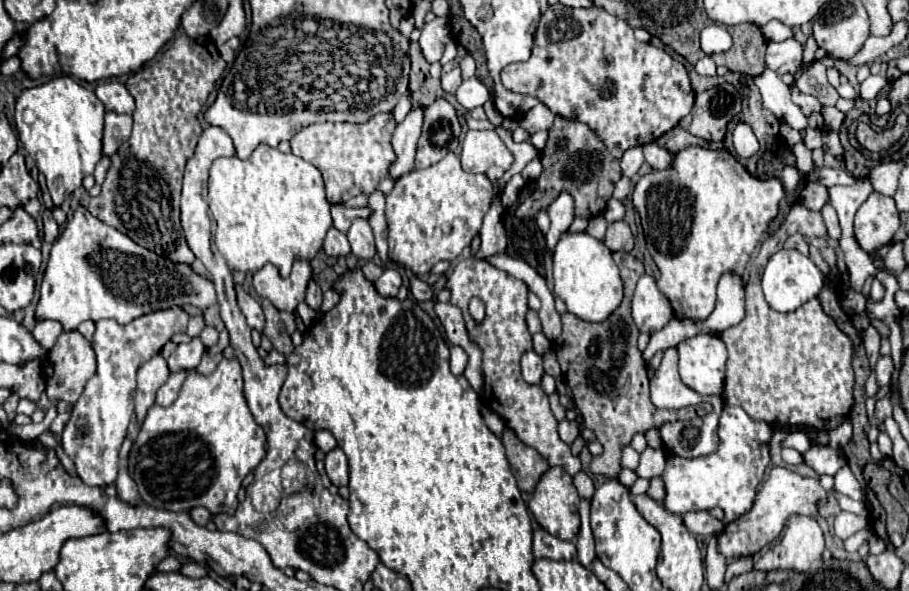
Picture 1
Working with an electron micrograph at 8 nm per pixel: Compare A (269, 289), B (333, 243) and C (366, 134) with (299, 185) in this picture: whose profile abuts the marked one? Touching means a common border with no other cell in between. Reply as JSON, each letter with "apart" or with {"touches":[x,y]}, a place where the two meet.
{"A":{"touches":[279,268]},"B":{"touches":[324,239]},"C":{"touches":[319,171]}}

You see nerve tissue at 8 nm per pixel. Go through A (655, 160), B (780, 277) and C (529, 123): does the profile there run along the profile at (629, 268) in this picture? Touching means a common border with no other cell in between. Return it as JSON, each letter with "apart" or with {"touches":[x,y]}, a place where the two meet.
{"A":"apart","B":"apart","C":"apart"}

